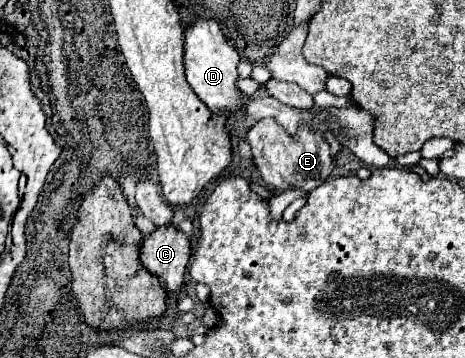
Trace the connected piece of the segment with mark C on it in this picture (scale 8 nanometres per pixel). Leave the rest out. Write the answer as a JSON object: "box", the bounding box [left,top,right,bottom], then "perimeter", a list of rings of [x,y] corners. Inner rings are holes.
{"box":[140,227,192,293],"perimeter":[[[174,227],[156,229],[152,237],[144,239],[144,247],[140,253],[144,267],[160,279],[168,293],[180,291],[192,253],[190,241],[182,231]]]}

